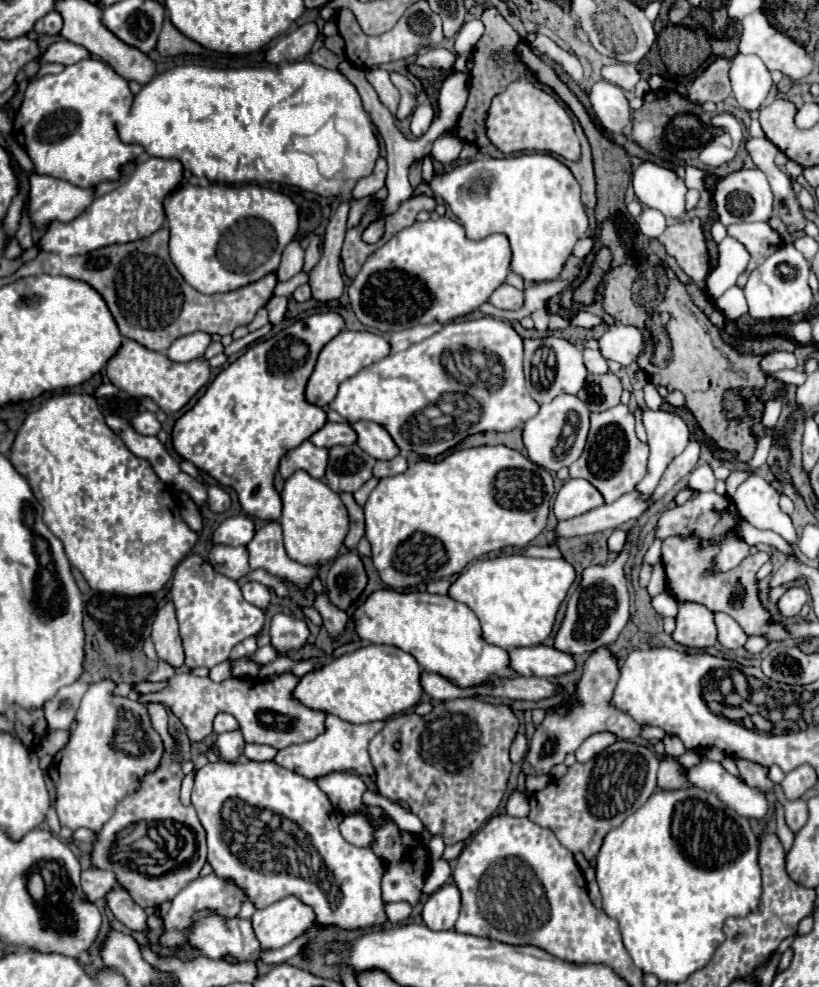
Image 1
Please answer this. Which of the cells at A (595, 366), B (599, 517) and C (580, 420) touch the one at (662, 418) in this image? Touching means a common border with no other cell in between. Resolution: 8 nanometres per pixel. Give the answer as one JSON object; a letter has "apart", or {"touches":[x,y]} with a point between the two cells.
{"A":"apart","B":{"touches":[642,493]},"C":"apart"}

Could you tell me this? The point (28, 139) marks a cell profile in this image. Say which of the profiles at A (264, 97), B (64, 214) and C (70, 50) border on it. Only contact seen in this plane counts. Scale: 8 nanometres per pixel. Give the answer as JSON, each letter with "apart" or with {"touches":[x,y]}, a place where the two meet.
{"A":{"touches":[126,142]},"B":{"touches":[62,179]},"C":{"touches":[79,61]}}

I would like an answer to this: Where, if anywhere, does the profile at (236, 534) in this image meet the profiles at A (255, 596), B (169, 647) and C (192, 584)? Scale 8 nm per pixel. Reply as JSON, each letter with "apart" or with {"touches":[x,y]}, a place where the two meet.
{"A":"apart","B":"apart","C":"apart"}

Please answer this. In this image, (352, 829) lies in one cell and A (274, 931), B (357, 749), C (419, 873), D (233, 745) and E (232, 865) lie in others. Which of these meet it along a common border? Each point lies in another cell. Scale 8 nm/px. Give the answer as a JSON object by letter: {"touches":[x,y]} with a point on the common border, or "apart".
{"A":"apart","B":"apart","C":{"touches":[375,838]},"D":"apart","E":{"touches":[346,840]}}

